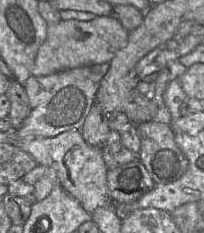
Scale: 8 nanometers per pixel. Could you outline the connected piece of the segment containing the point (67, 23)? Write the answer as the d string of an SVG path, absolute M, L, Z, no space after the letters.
M97 16L90 21L61 20L48 25L47 36L40 46L32 76L47 76L60 71L110 62L116 53L125 46L129 32L115 18Z

